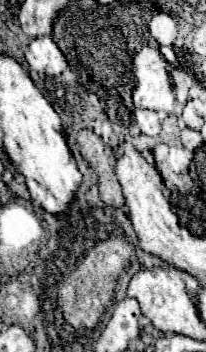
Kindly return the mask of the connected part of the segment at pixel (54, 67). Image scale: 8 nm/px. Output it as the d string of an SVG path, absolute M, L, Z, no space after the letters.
M52 37L32 39L28 49L24 51L24 55L26 55L26 61L28 61L30 69L34 69L38 73L44 73L44 75L50 75L50 77L60 75L68 67L62 51L52 41Z

